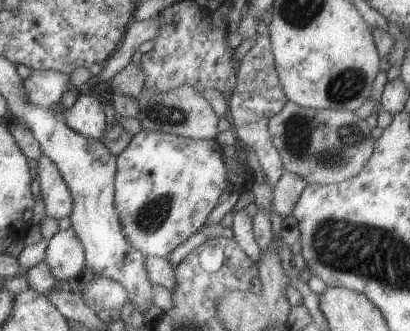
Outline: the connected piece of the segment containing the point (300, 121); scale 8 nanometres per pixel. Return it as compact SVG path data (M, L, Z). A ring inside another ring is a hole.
M292 101L282 105L281 111L268 119L268 132L288 172L303 178L308 184L338 184L357 175L374 150L374 141L368 123L352 111L329 108L304 108Z

